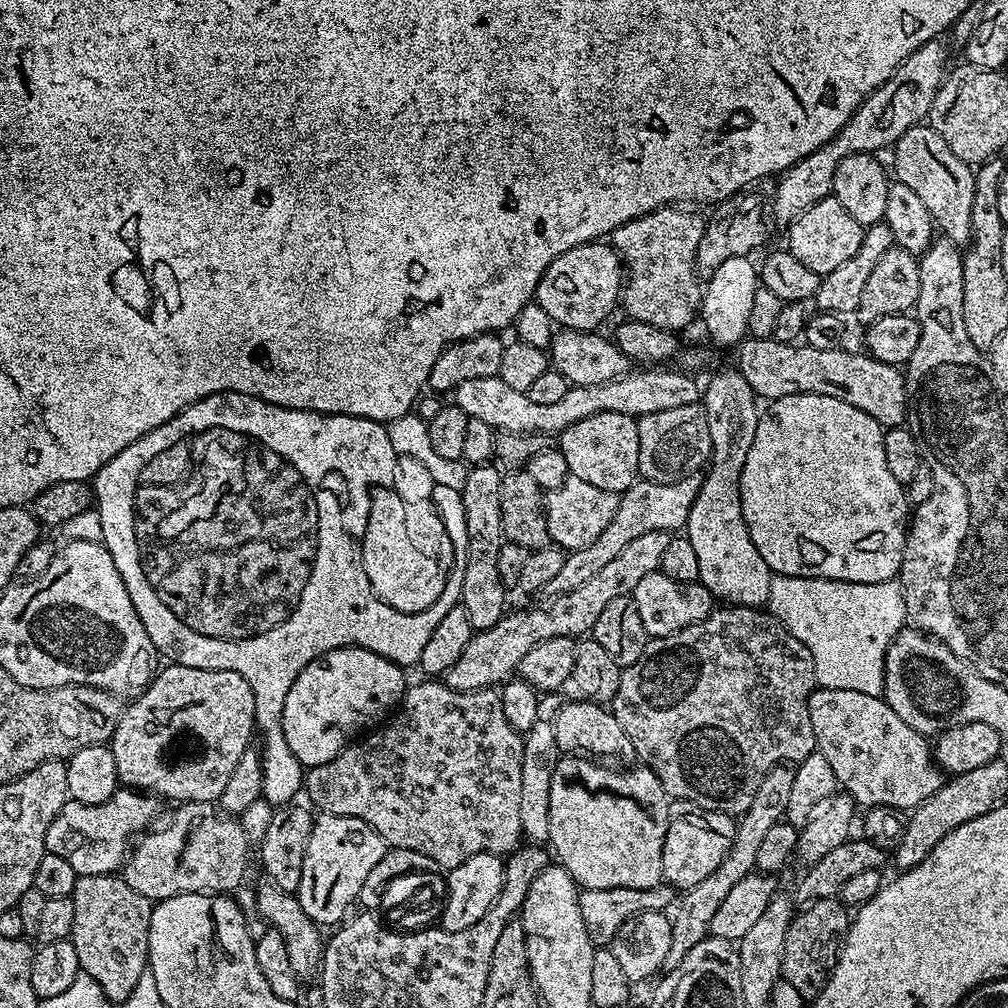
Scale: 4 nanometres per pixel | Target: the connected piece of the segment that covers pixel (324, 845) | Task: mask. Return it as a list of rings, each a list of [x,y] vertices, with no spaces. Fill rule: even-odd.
[[[320,812],[317,817],[311,821],[308,840],[304,843],[302,878],[294,895],[317,926],[335,925],[344,918],[348,907],[359,901],[362,882],[378,866],[378,858],[384,856],[386,845],[370,825],[358,818],[329,812]]]

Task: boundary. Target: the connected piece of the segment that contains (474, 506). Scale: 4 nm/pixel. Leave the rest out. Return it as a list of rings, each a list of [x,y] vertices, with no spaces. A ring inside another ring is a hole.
[[[480,462],[477,465],[476,469],[473,467],[469,471],[464,487],[458,492],[460,504],[464,507],[464,528],[468,531],[468,545],[465,546],[464,552],[462,548],[464,581],[460,600],[473,629],[483,630],[492,628],[506,615],[506,609],[504,609],[506,586],[498,574],[498,550],[506,541],[502,530],[502,506],[500,505],[501,469],[488,462]]]

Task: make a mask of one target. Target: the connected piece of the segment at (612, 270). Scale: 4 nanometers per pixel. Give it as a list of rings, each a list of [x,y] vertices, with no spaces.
[[[593,242],[584,244],[581,248],[570,250],[550,264],[542,274],[542,278],[536,287],[534,302],[549,315],[553,325],[573,332],[596,332],[599,324],[611,314],[617,311],[622,300],[622,285],[626,280],[626,268],[622,263],[622,257],[615,247],[608,242]]]

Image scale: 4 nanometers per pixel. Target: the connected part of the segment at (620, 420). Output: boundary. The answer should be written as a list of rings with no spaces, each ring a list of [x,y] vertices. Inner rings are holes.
[[[617,412],[594,414],[570,426],[565,432],[559,433],[558,440],[560,440],[558,447],[566,458],[569,473],[582,478],[582,482],[590,482],[590,486],[598,486],[598,490],[610,490],[617,494],[622,494],[631,484],[636,483],[640,467],[638,466],[638,426],[633,417]]]

